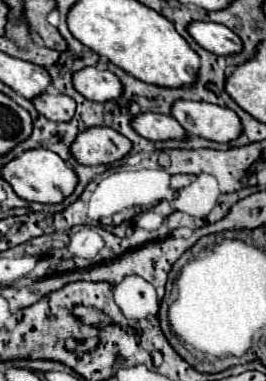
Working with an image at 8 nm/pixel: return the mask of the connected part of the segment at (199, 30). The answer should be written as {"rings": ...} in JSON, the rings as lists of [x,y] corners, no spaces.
{"rings":[[[190,22],[188,34],[194,38],[196,44],[200,44],[204,50],[214,54],[234,54],[240,52],[242,40],[224,24],[214,22]]]}

